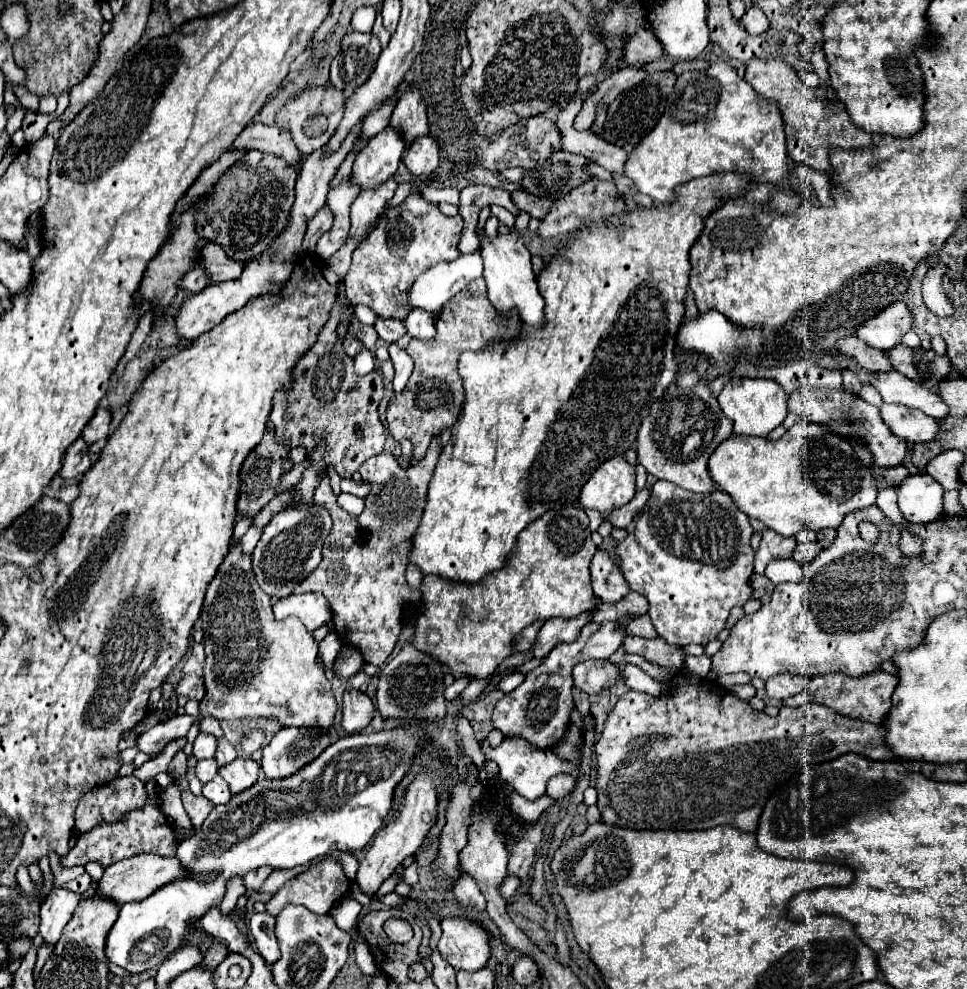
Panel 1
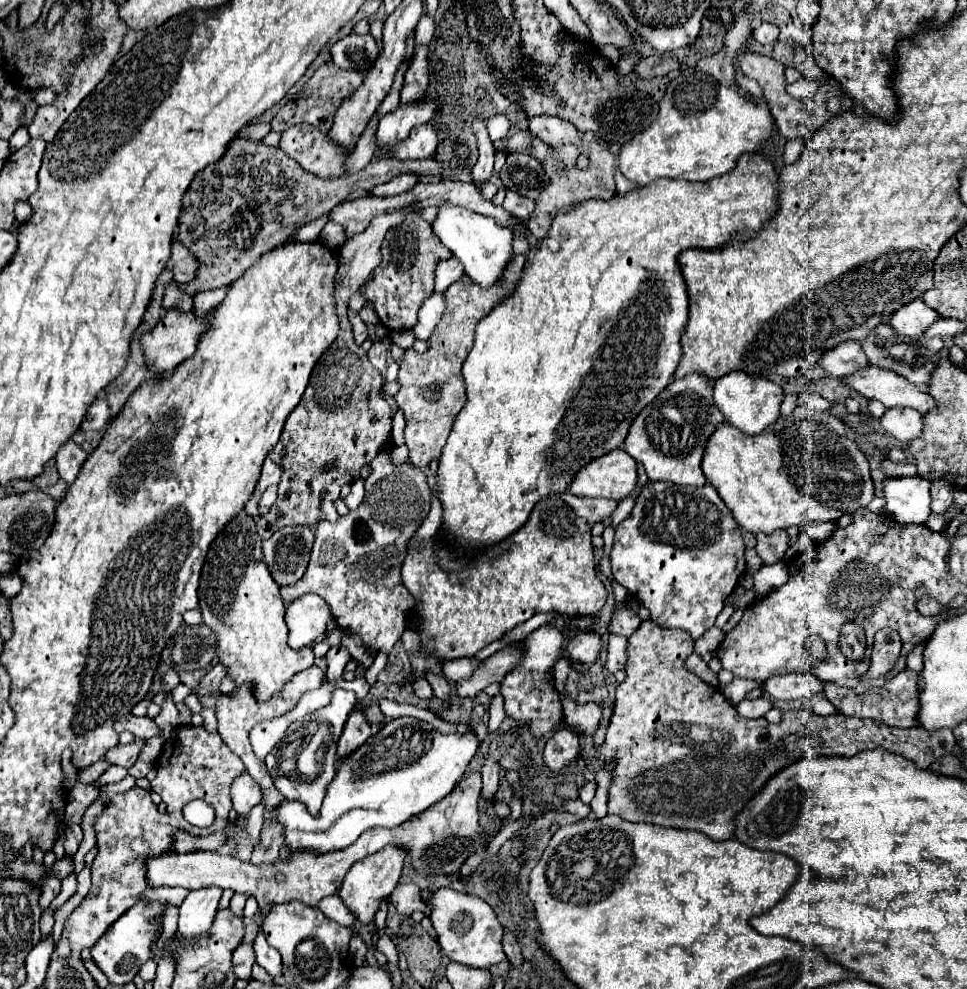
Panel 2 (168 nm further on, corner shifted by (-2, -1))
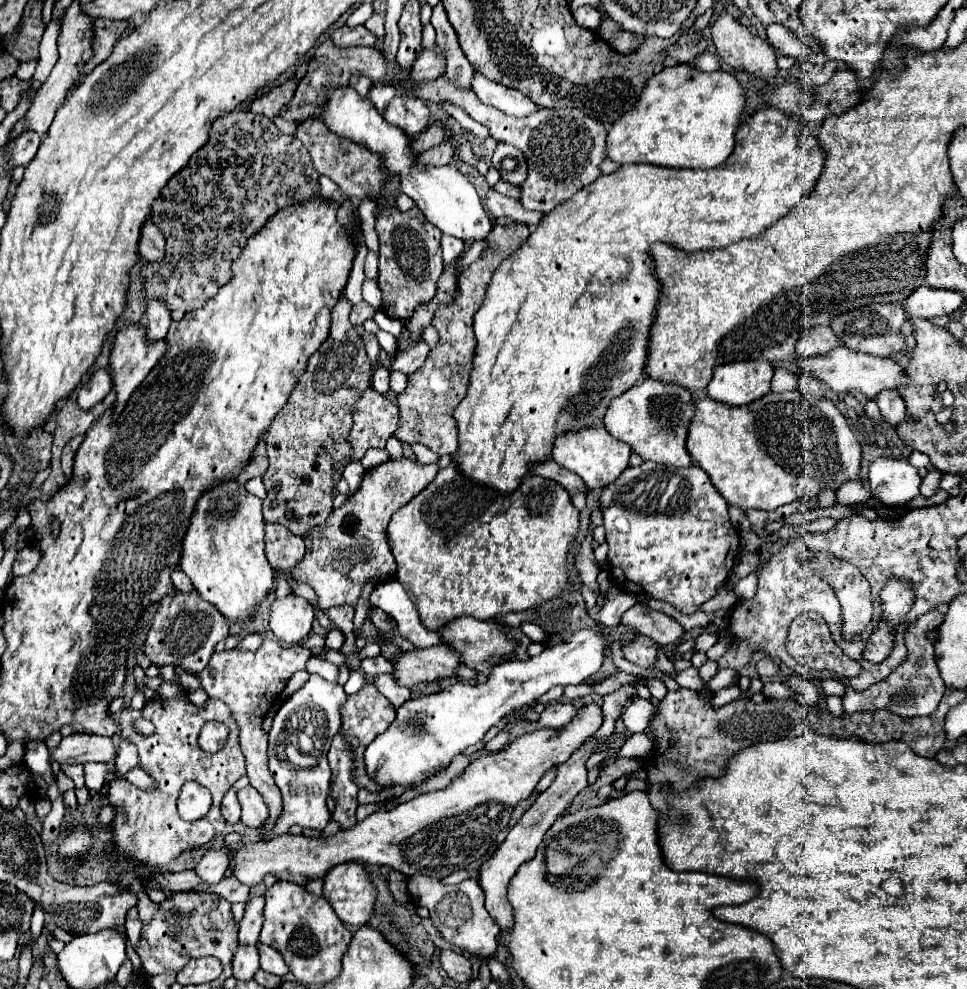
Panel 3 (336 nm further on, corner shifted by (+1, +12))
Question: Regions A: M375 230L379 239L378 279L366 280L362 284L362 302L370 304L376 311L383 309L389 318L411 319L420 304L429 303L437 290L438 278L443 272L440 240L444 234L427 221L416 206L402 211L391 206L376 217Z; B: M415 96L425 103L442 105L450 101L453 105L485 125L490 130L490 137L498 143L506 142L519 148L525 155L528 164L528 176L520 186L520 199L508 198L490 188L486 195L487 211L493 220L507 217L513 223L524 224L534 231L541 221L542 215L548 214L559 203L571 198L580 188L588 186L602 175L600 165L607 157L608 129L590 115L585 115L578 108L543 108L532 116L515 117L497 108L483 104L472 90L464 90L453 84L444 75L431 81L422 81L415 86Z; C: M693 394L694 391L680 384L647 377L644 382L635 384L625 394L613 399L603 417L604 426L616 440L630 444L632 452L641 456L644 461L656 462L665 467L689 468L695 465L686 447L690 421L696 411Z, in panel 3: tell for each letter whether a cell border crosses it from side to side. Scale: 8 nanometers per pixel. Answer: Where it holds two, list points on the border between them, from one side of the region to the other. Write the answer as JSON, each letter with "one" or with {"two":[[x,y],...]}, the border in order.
{"A":{"two":[[376,280],[380,289],[382,308]]},"B":{"two":[[520,199],[520,202],[527,209],[538,211],[541,215]]},"C":"one"}

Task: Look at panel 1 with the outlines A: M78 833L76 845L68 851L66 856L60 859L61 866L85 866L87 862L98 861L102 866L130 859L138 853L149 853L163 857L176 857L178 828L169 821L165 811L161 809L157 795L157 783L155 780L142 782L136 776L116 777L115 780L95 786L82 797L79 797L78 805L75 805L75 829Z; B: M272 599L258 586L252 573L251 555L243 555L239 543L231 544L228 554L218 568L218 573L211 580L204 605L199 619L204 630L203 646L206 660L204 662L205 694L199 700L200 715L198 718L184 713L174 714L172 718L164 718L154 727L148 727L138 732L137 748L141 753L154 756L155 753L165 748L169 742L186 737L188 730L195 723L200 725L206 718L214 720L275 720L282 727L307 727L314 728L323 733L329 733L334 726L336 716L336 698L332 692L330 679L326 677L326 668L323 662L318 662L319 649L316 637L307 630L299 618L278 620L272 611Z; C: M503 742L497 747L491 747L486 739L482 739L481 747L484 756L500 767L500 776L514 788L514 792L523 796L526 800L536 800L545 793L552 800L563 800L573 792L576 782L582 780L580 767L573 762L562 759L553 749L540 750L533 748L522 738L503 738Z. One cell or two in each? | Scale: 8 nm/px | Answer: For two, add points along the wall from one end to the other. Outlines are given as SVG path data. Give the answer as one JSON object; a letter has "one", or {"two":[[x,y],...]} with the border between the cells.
{"A":{"two":[[145,783],[146,798],[139,807],[126,811],[115,820],[102,820],[78,834]]},"B":"one","C":{"two":[[576,781],[568,773],[559,773],[546,783],[546,792]]}}

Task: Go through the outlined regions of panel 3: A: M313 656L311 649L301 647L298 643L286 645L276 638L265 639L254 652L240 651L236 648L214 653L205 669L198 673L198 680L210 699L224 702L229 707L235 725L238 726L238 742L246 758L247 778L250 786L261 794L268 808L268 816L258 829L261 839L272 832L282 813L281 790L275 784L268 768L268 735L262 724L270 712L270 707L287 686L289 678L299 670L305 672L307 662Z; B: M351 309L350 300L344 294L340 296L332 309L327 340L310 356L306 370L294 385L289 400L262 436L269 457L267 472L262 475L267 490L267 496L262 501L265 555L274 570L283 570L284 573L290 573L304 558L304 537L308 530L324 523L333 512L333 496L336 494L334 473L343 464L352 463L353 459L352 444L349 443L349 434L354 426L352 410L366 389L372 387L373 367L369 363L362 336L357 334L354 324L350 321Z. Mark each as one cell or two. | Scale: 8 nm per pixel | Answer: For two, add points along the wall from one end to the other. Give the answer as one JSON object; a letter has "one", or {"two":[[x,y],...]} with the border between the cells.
{"A":"one","B":{"two":[[265,523],[282,523],[290,531],[303,537]]}}

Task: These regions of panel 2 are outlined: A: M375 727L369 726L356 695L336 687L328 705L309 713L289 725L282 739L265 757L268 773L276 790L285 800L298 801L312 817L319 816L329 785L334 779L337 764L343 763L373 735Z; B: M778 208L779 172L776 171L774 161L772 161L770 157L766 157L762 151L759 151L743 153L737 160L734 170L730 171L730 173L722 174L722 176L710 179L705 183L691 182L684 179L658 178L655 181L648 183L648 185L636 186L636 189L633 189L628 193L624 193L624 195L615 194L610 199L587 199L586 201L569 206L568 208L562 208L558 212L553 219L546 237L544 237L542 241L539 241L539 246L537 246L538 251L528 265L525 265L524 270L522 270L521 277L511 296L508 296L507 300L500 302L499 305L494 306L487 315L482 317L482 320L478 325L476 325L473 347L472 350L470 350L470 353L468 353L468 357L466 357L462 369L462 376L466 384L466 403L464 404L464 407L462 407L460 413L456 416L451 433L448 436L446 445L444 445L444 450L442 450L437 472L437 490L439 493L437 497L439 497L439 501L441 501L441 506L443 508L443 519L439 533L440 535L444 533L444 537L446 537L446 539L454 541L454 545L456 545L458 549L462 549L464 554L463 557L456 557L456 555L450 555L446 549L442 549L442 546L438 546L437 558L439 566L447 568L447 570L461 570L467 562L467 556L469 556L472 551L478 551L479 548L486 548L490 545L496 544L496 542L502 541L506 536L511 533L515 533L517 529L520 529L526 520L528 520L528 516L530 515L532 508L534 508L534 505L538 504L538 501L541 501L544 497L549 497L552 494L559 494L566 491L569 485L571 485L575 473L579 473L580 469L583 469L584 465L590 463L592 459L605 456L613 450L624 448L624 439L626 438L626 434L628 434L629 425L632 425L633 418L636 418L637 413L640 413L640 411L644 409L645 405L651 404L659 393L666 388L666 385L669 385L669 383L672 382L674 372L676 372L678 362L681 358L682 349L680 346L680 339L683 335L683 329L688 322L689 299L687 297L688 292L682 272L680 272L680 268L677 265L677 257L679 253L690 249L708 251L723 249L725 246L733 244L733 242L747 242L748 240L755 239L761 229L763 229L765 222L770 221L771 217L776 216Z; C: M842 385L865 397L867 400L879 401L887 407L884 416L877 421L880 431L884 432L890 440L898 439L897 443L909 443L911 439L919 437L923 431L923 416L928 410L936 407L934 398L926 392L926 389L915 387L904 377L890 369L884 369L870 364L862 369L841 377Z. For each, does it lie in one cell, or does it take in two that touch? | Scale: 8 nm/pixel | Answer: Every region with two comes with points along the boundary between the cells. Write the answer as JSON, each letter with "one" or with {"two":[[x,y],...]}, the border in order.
{"A":{"two":[[359,707],[347,717],[343,724],[335,750],[335,759],[338,762]]},"B":"one","C":{"two":[[887,409],[893,406],[908,406],[922,416]]}}

